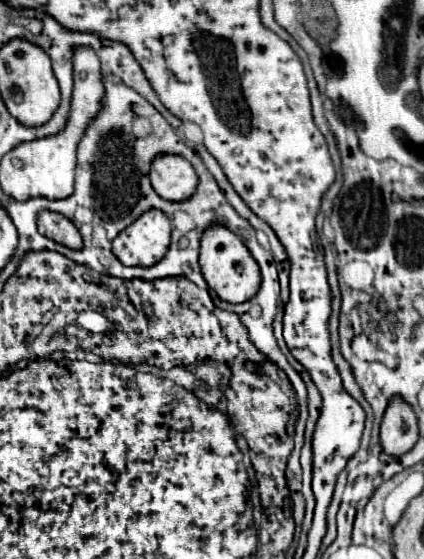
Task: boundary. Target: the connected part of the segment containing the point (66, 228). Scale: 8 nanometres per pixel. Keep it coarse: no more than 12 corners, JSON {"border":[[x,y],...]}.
{"border":[[39,211],[41,235],[81,249],[77,227],[61,213]]}

